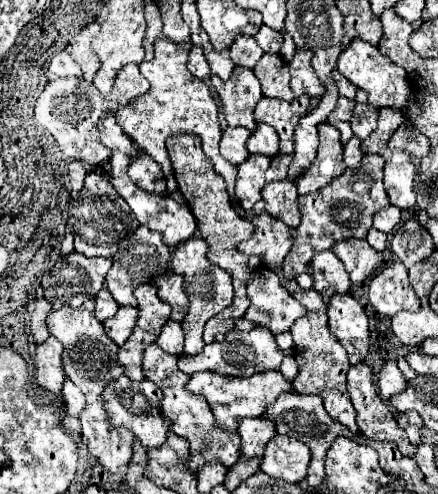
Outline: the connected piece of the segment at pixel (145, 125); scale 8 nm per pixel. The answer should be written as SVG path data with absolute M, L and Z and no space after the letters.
M158 38L154 42L154 50L156 50L154 60L140 64L140 72L148 78L150 90L146 94L138 96L136 100L132 100L130 104L126 104L124 108L120 108L116 112L116 122L134 142L138 142L140 148L144 148L160 164L166 178L170 178L174 172L170 158L168 158L166 140L172 134L182 134L182 132L198 134L202 138L206 156L214 162L216 170L224 176L224 180L228 184L228 194L234 200L234 184L236 184L238 168L234 164L228 164L228 160L224 160L220 156L218 142L222 136L222 128L220 128L220 120L218 120L218 104L216 104L208 84L204 80L192 76L186 68L190 48L192 48L190 42L176 44L168 38Z

